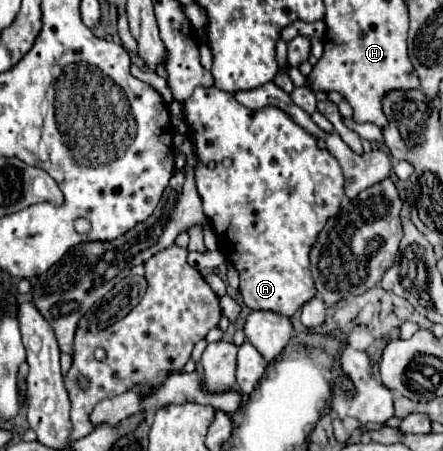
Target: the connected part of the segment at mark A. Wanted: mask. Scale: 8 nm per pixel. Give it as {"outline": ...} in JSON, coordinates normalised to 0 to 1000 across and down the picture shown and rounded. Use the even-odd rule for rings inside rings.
{"outline":[[[447,191],[438,200],[415,226],[415,266],[424,279],[420,302],[438,319],[451,355],[438,395],[456,466],[501,545],[492,554],[542,608],[551,674],[564,687],[605,687],[655,705],[686,670],[713,656],[695,563],[740,483],[763,475],[777,439],[777,390],[763,355],[740,333],[722,333],[713,306],[673,279],[641,244],[623,235],[600,235],[591,244],[537,235],[524,208],[483,191]],[[506,355],[524,364],[506,368]],[[470,359],[488,359],[488,373],[470,377]]]}

